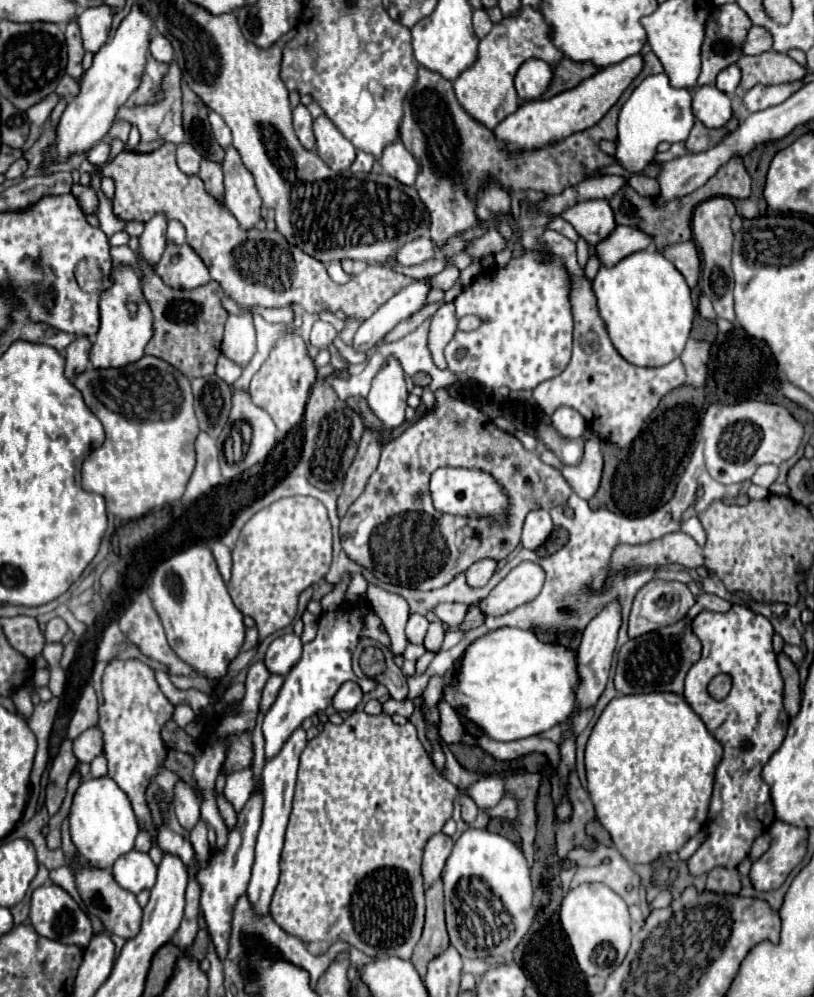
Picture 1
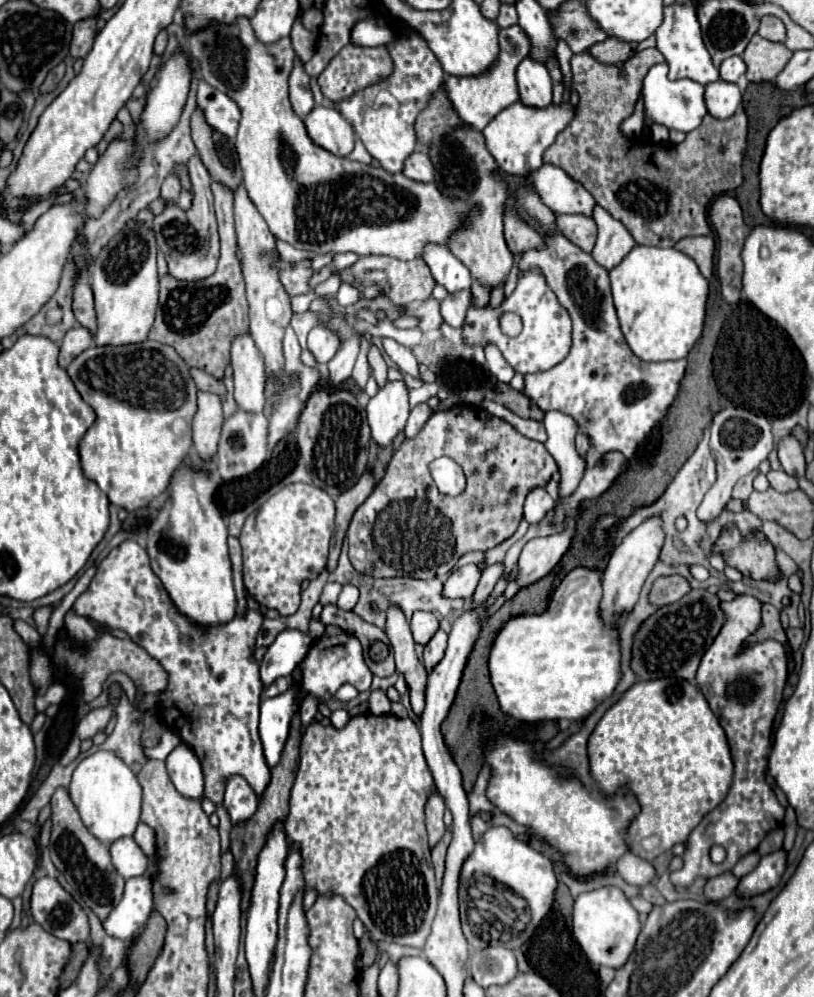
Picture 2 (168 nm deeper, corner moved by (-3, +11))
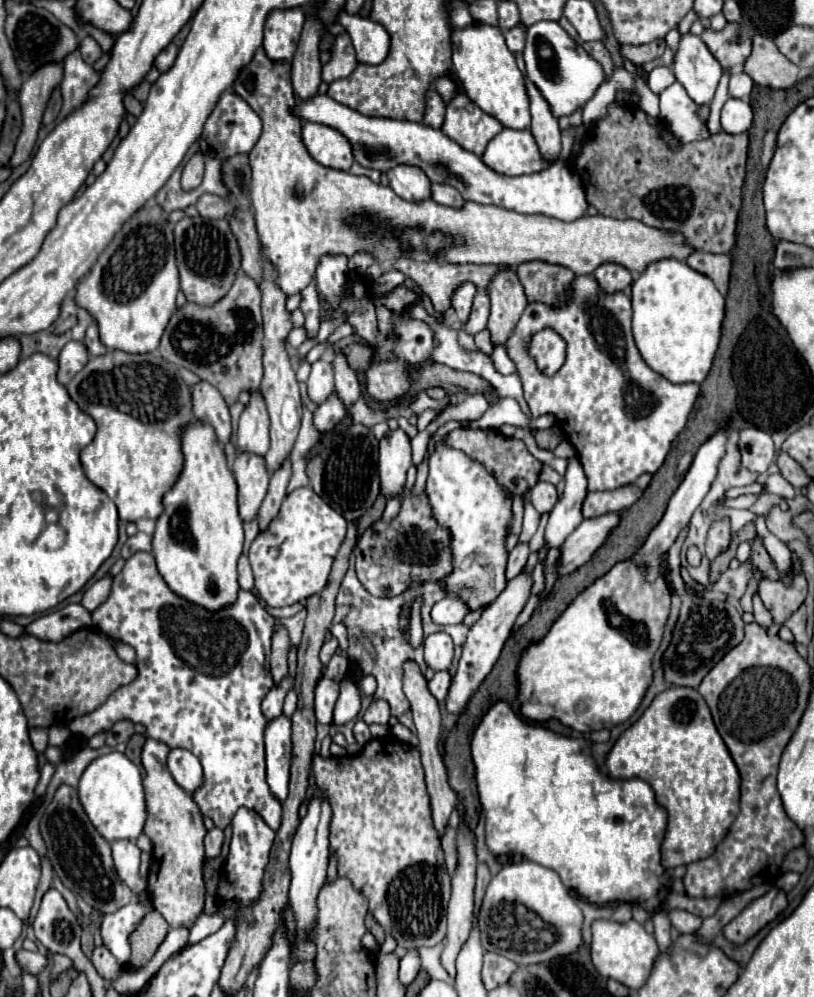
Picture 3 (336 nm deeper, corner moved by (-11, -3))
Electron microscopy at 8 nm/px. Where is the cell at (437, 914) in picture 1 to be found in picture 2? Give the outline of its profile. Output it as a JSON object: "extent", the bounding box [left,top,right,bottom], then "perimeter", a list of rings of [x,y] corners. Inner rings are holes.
{"extent":[431,831,451,889],"perimeter":[[[451,831],[445,833],[443,841],[431,851],[433,855],[433,867],[435,867],[435,879],[437,879],[437,889],[441,887],[441,881],[443,881],[443,871],[445,871],[445,853],[447,853],[447,847],[451,843]]]}

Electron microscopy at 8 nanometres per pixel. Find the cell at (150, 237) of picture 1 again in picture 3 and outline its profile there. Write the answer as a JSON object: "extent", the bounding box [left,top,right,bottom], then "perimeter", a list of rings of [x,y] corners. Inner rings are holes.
{"extent":[181,151,205,191],"perimeter":[[[199,151],[199,153],[195,153],[195,155],[187,161],[187,165],[185,165],[185,169],[183,169],[181,183],[183,183],[183,189],[185,189],[185,191],[195,189],[195,187],[201,183],[201,179],[203,179],[203,169],[205,169],[203,153]]]}

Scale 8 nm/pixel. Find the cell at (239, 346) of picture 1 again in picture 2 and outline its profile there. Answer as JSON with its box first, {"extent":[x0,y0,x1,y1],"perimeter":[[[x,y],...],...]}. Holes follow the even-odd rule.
{"extent":[231,333,265,411],"perimeter":[[[241,333],[231,343],[231,365],[235,379],[235,401],[241,409],[263,411],[265,367],[251,333]]]}

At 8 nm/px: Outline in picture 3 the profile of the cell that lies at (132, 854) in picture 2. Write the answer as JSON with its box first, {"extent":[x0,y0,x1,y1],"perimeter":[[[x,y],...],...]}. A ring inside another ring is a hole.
{"extent":[111,839,147,895],"perimeter":[[[129,839],[113,841],[111,849],[113,849],[113,861],[119,877],[133,889],[135,895],[139,895],[139,891],[145,891],[147,883],[145,879],[139,877],[141,849],[135,845],[135,841],[129,841]]]}

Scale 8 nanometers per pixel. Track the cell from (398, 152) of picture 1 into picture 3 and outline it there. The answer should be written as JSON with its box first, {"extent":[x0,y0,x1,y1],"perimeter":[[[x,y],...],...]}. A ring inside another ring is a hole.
{"extent":[433,183,465,209],"perimeter":[[[433,183],[433,201],[455,209],[465,205],[465,199],[459,195],[459,191],[455,191],[453,187],[439,187],[437,183]]]}

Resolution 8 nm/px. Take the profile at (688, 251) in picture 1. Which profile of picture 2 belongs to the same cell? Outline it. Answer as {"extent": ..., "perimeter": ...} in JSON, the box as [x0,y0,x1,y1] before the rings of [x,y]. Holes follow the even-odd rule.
{"extent":[675,237,715,277],"perimeter":[[[685,237],[675,243],[675,249],[689,255],[703,277],[711,277],[713,273],[713,253],[715,253],[715,241],[713,237]]]}

